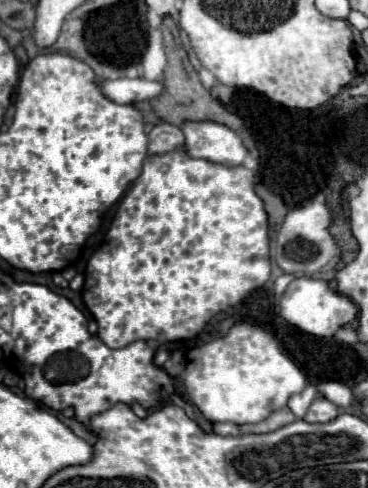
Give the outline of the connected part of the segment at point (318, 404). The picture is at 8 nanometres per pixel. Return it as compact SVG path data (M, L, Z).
M319 397L317 401L313 401L313 405L309 407L309 413L303 419L313 423L325 423L325 421L333 421L337 415L339 415L339 409L329 399Z

